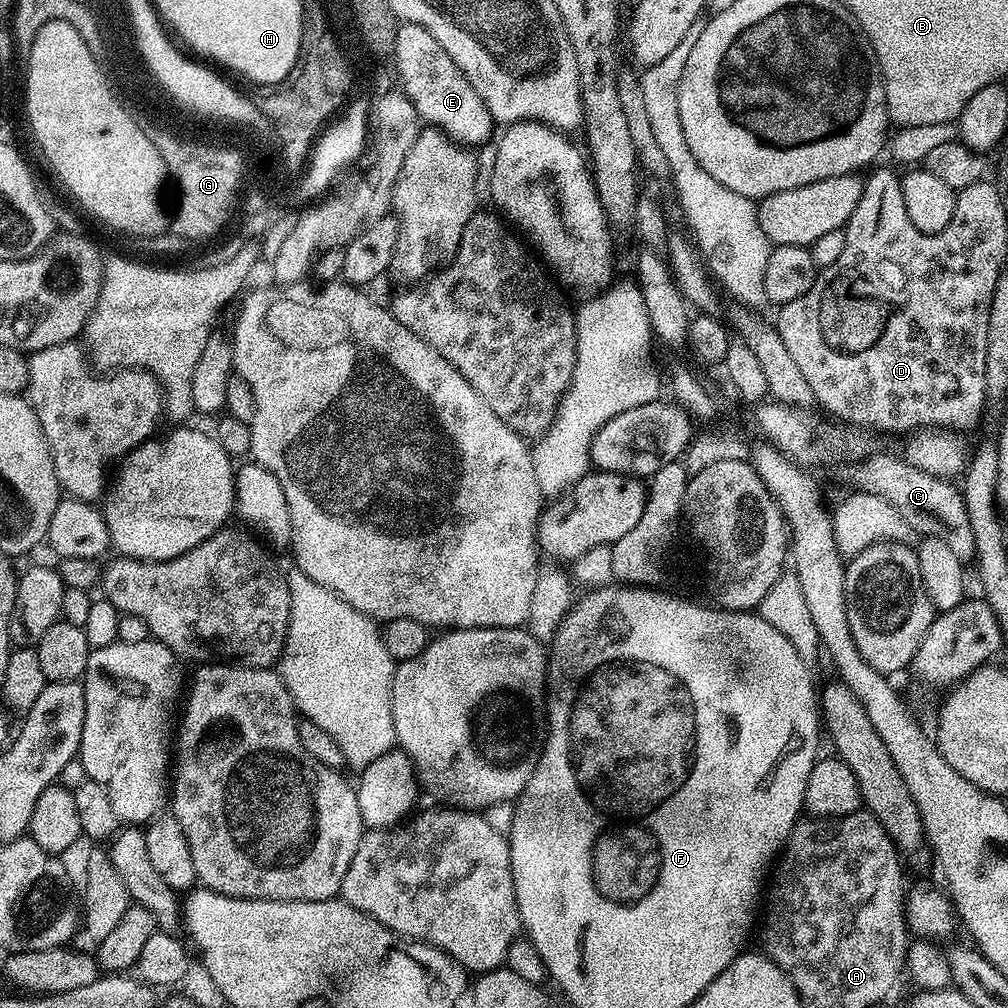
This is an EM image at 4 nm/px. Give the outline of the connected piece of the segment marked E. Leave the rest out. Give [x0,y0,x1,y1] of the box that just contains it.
[397,23,494,146]

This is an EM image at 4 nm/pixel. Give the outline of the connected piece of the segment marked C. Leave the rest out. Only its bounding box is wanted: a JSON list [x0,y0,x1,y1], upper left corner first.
[840,452,975,562]

